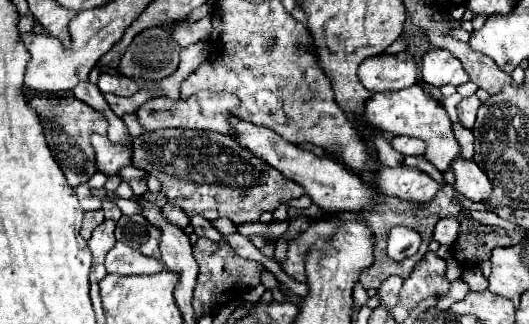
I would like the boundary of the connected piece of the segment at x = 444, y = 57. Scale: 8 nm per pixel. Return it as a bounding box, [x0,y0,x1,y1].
[420,49,470,87]

